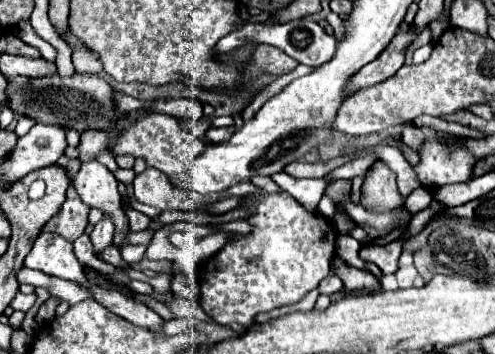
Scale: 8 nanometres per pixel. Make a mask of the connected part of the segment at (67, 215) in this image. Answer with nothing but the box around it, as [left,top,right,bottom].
[41,185,89,243]

